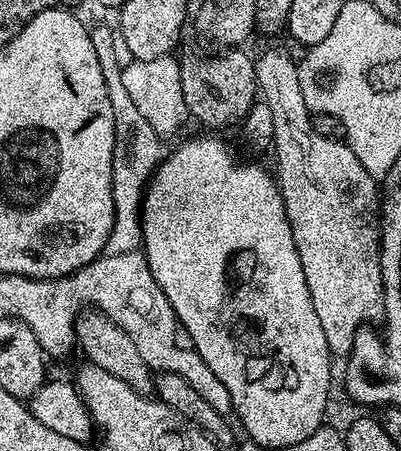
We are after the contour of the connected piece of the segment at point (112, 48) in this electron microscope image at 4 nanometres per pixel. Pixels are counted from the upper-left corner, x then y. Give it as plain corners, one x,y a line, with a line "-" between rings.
100,23
91,28
94,41
94,53
98,53
98,65
102,65
102,77
106,77
106,89
110,93
110,106
114,108
114,165
112,166
112,192
114,193
114,225
110,229
110,237
104,246
110,255
140,251
144,237
142,212
144,209
144,192
148,190
160,160
166,154
162,137
154,133
154,129
147,123
146,117
138,113
138,105
130,98
126,84
122,82
124,67
120,63
121,48
118,46
117,36

